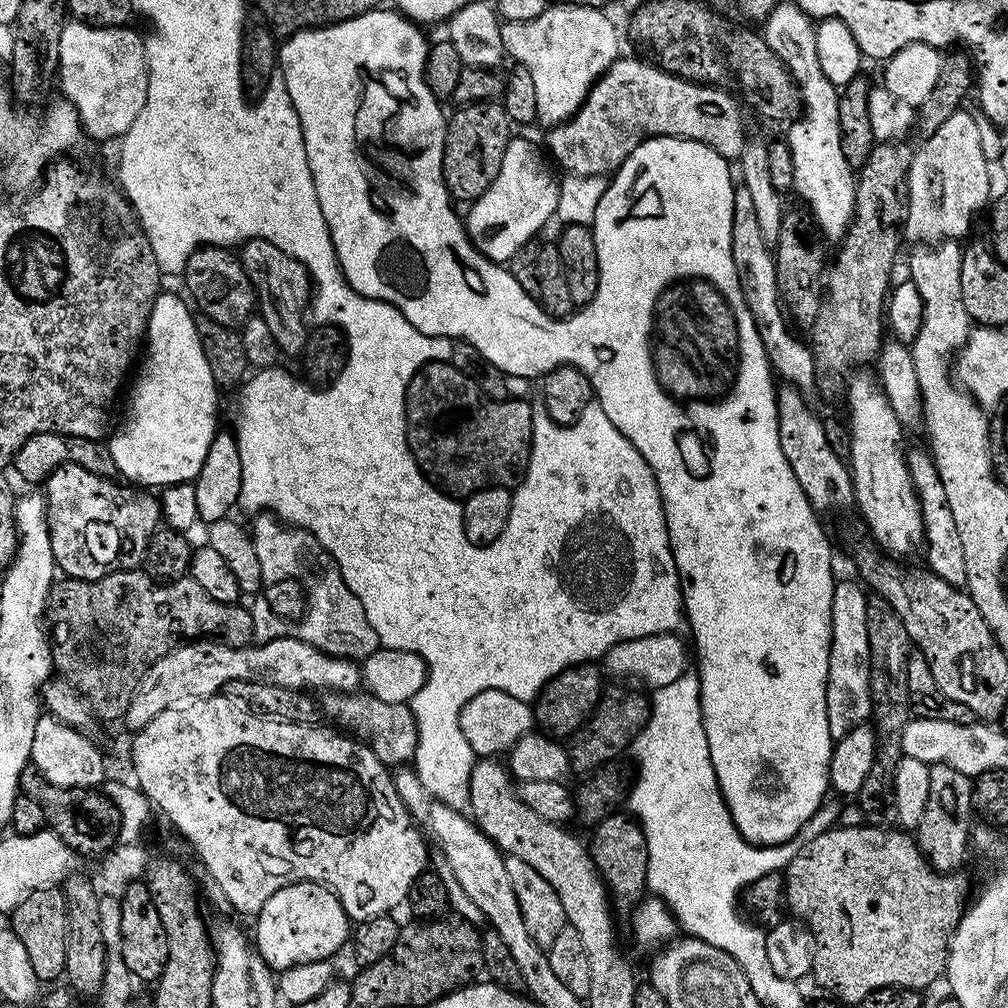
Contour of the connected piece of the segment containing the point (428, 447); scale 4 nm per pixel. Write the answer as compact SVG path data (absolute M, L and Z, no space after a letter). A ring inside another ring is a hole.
M433 362L423 364L412 376L412 381L408 383L408 389L404 395L404 425L406 426L406 435L408 435L408 448L412 451L413 458L416 459L416 465L420 467L425 478L431 484L436 485L441 492L453 498L466 498L483 488L511 488L515 489L522 481L524 475L528 472L528 463L532 457L532 414L534 408L524 400L515 400L509 398L504 401L492 401L490 397L482 392L476 381L458 370L449 362Z

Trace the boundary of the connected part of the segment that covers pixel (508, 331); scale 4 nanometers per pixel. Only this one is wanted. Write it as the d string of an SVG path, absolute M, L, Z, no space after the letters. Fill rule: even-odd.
M373 10L337 24L295 32L278 48L278 72L280 76L284 75L282 90L290 98L292 110L298 114L298 122L302 126L302 138L306 146L306 158L310 162L310 174L314 178L314 190L318 194L318 206L322 206L322 218L326 218L344 281L366 298L393 304L404 315L406 322L410 322L410 326L422 334L447 336L457 341L474 338L482 358L488 359L508 378L543 378L556 367L568 365L576 367L589 379L595 403L606 410L606 418L610 418L610 422L614 422L620 433L646 458L658 482L664 503L668 541L672 547L676 573L680 576L680 592L684 596L686 624L689 629L692 627L692 636L696 639L695 659L696 656L700 659L698 675L702 726L710 746L710 762L714 766L720 792L734 818L734 826L751 844L785 844L799 837L800 827L815 814L830 792L828 767L834 741L830 734L830 722L826 722L826 682L830 666L832 599L836 580L832 576L832 548L820 525L821 517L810 506L806 494L802 494L802 486L798 486L798 478L794 478L794 470L790 470L786 454L782 454L782 442L778 442L778 384L772 381L774 369L768 363L768 352L758 334L754 314L750 314L750 306L746 306L742 282L738 282L738 270L734 266L732 227L736 188L732 184L733 169L732 172L728 169L731 168L729 161L723 156L697 140L684 140L681 136L650 136L644 140L607 181L605 193L590 223L600 267L600 281L594 298L570 316L554 317L540 307L537 297L526 294L526 290L518 286L504 264L495 264L472 245L465 221L461 213L459 216L452 209L454 201L444 184L442 158L446 112L440 109L443 108L441 101L437 100L424 80L429 41L424 41L423 34L419 32L421 29L399 11L380 11Z

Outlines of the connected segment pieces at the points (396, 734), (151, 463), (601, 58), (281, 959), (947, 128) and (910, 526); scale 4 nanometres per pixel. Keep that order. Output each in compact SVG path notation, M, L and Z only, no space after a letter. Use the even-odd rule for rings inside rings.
M328 694L324 704L322 700L322 712L333 720L331 723L337 729L343 730L345 733L351 734L361 744L365 744L374 755L385 764L385 766L404 766L415 757L416 743L418 742L418 730L416 729L416 719L412 713L411 707L405 704L391 704L390 702L382 702L375 696L369 694Z
M168 290L161 291L160 295L157 296L154 306L150 310L146 333L146 351L143 353L142 363L139 365L139 368L141 367L140 377L137 378L136 385L132 388L132 401L128 404L128 417L125 418L124 425L117 432L115 429L111 433L110 439L107 441L110 454L116 463L117 473L121 477L124 475L125 478L123 477L123 479L131 482L133 485L148 486L144 484L153 484L156 490L163 489L169 485L195 481L198 470L202 470L202 462L206 462L206 450L210 450L210 442L215 438L218 431L218 425L216 425L216 395L218 395L218 389L214 382L214 374L210 374L210 362L206 362L206 354L202 354L202 342L198 342L196 316L190 307L189 301L183 295L181 296L175 296L174 293L168 292Z
M553 3L530 22L507 22L502 27L502 42L505 53L530 70L538 101L536 118L544 126L562 124L575 116L592 85L622 56L615 22L588 4Z
M302 881L290 884L266 898L259 915L255 917L256 936L254 947L260 957L273 970L283 970L290 966L298 966L306 962L318 962L335 957L340 947L347 945L350 940L350 921L346 910L338 902L338 898L321 883Z
M967 110L950 114L938 130L927 137L921 148L917 147L912 154L910 170L906 181L906 211L902 221L902 236L905 241L939 242L941 240L959 241L972 228L972 219L980 207L990 200L988 191L992 188L992 176L988 173L988 156L984 153L984 140L980 137L980 128Z
M860 372L851 377L852 405L848 408L846 423L852 433L850 471L856 491L855 507L860 508L871 537L885 553L893 557L908 556L919 549L924 534L920 503L908 473L905 449L900 449L902 422L894 414L884 389L875 375Z

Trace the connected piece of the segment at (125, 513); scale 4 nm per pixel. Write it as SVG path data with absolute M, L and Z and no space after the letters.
M59 464L52 473L49 474L46 481L46 507L48 509L48 533L50 534L50 546L52 547L52 553L56 559L57 569L65 577L74 580L100 580L104 576L109 576L111 572L130 572L139 569L144 562L144 555L146 554L146 546L150 542L150 538L155 534L156 529L161 527L162 515L161 515L161 501L154 495L147 496L147 491L137 490L132 486L125 486L123 483L115 484L115 479L99 476L98 474L90 474L90 470L86 470L82 466L77 464Z

